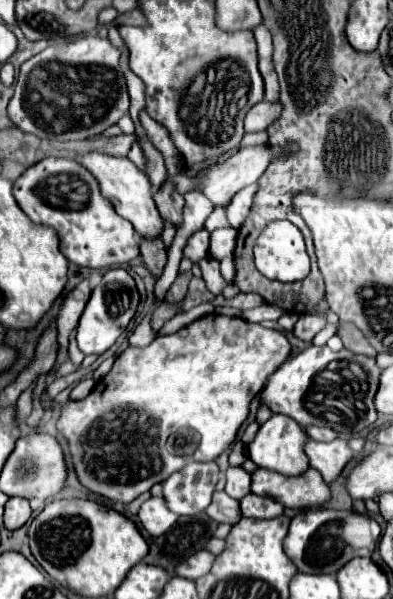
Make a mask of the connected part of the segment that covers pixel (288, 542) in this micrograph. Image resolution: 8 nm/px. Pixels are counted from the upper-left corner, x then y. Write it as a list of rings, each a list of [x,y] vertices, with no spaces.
[[[304,510],[298,512],[292,522],[288,536],[284,538],[284,550],[288,558],[296,564],[296,568],[304,574],[330,574],[336,576],[340,566],[348,564],[356,556],[370,556],[372,548],[354,548],[342,538],[344,522],[342,518],[350,518],[348,510]]]

